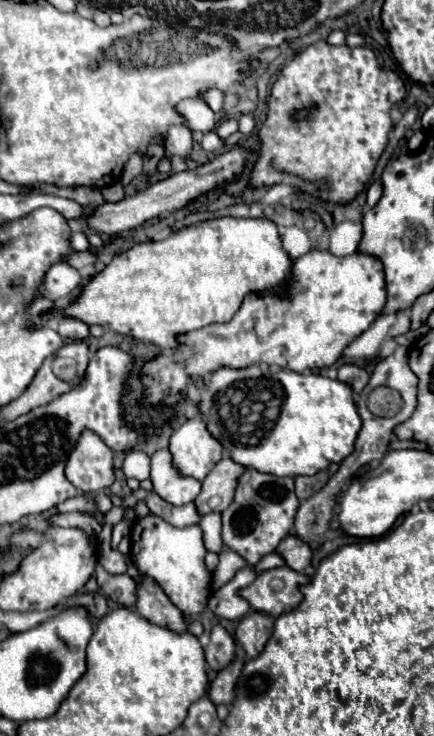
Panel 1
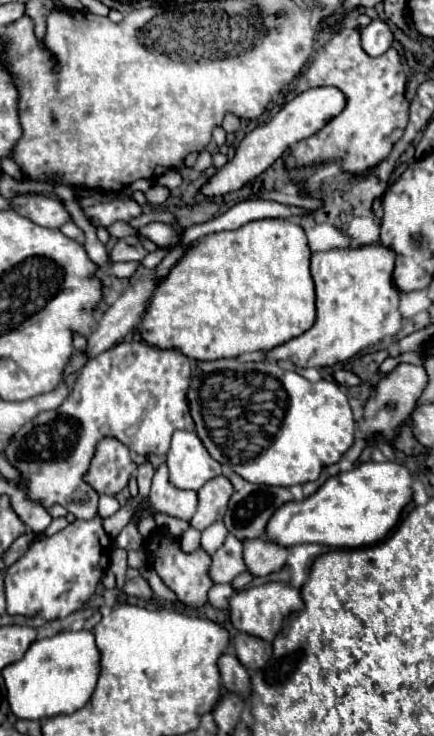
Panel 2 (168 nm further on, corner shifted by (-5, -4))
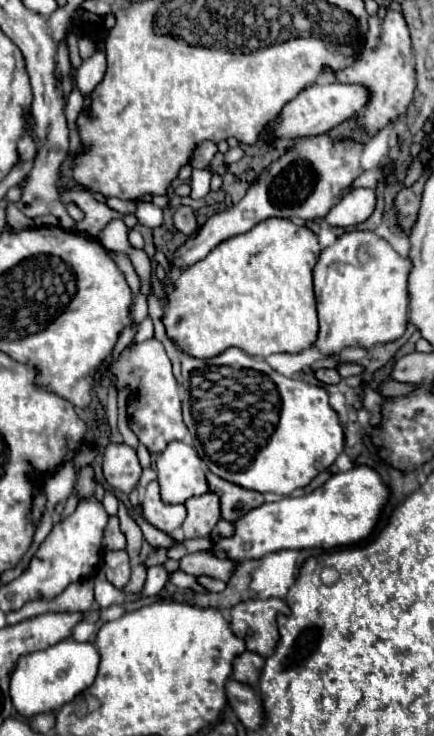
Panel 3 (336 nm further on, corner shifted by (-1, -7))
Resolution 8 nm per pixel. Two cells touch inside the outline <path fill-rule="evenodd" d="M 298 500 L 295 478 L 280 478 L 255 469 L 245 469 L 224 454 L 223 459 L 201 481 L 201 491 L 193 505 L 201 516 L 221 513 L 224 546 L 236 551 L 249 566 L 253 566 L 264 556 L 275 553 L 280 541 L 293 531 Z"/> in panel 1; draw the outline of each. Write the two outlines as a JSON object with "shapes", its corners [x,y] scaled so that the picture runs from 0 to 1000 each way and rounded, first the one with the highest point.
{"shapes":[[[[516,617],[514,624],[498,629],[498,633],[463,654],[463,667],[445,681],[456,700],[512,697],[535,683],[548,649],[560,640],[565,640],[562,635]]],[[[565,637],[548,649],[535,683],[509,697],[516,742],[544,749],[574,769],[597,765],[608,755],[634,751],[645,735],[675,721],[687,679],[680,649],[645,649],[588,637]]]]}

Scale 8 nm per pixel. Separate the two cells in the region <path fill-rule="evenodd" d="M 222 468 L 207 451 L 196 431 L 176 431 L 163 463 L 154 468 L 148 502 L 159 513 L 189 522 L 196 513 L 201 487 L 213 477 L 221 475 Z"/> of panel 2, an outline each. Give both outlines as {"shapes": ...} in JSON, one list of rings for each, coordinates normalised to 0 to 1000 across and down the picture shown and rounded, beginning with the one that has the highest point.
{"shapes":[[[[406,586],[378,626],[389,654],[410,664],[459,668],[477,654],[512,644],[512,636],[491,624],[452,586]]],[[[376,626],[369,635],[355,636],[355,648],[350,648],[341,682],[346,688],[366,697],[435,709],[445,700],[449,700],[456,689],[456,668],[403,662],[403,659],[389,654],[385,630]]]]}

